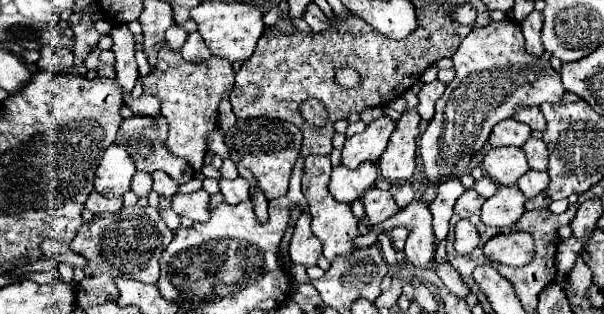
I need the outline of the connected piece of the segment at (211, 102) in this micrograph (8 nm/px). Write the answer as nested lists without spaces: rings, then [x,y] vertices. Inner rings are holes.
[[[165,44],[158,52],[155,68],[148,75],[140,77],[140,80],[144,94],[155,94],[161,100],[161,114],[169,124],[169,136],[165,142],[169,152],[189,160],[195,170],[201,170],[207,152],[207,134],[217,128],[217,108],[221,94],[229,92],[235,84],[231,64],[217,56],[211,56],[211,60],[201,64],[191,64]]]

